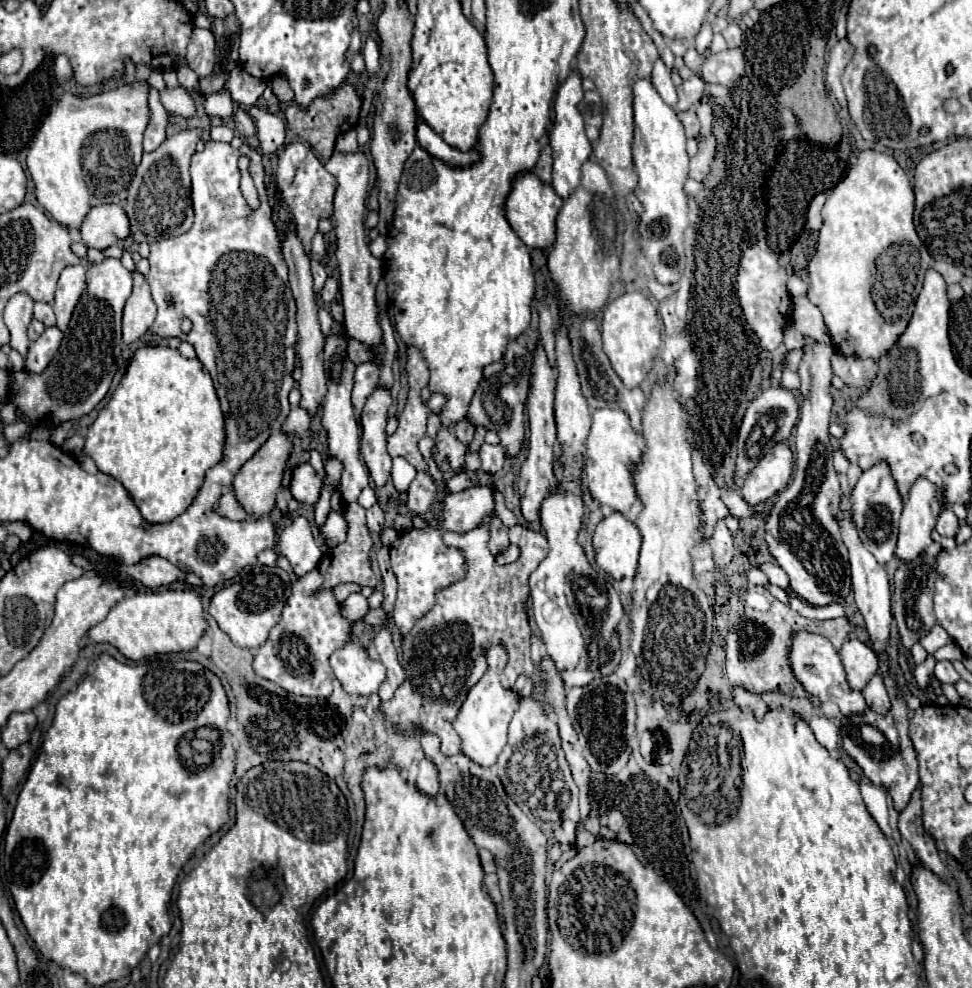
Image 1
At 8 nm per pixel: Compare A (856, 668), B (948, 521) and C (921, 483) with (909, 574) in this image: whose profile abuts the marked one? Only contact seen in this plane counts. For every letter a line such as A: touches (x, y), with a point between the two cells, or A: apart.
A: apart
B: apart
C: touches (913, 559)

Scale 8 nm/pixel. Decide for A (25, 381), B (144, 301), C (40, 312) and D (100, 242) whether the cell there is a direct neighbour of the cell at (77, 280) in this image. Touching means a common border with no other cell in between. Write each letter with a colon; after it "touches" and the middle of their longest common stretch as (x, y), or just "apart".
A: touches (78, 299)
B: apart
C: touches (54, 314)
D: apart

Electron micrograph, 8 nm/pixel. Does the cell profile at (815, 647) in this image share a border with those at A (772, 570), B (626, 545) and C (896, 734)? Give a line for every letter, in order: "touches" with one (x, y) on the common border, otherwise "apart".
A: apart
B: apart
C: touches (855, 713)

